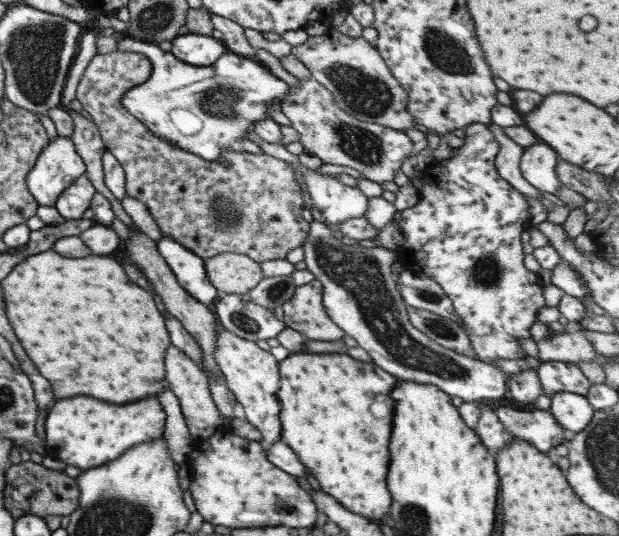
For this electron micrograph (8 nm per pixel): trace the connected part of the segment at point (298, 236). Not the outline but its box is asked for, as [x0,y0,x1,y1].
[75,49,308,263]

